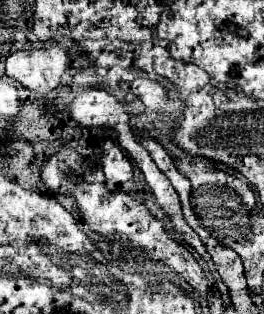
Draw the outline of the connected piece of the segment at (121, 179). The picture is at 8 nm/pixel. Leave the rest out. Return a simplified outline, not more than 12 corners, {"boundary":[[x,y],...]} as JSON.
{"boundary":[[111,139],[103,143],[103,173],[117,183],[133,176],[133,165]]}

